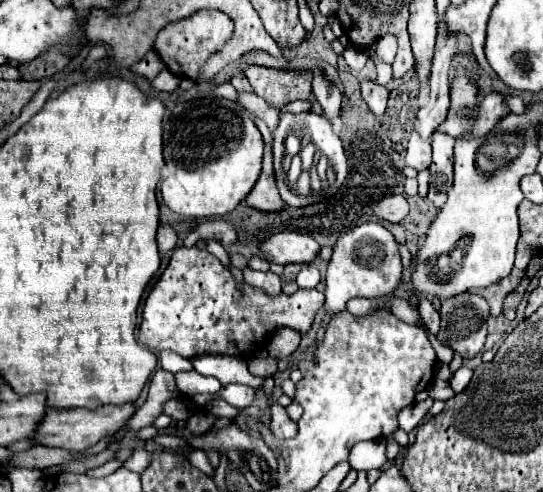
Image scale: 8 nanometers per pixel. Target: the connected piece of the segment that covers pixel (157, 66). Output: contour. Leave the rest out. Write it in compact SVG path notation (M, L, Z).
M151 50L140 60L140 62L136 63L132 66L132 70L136 75L140 75L152 81L164 68L166 65L158 56L156 51Z

